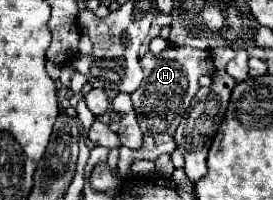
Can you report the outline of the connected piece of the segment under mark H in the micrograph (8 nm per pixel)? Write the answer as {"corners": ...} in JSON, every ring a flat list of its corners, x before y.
{"corners":[[166,47,160,55,152,55,150,51,140,57,140,65,144,69,144,81,142,85,132,93,132,103,134,111,138,115,140,129,144,133,144,143,138,149,130,149,120,145,120,161,118,161,118,171,122,175,128,175,130,163,136,159,148,159,154,161,162,153,172,153,176,149,174,143,174,131,190,107,196,91,200,89,198,79,202,75,212,75,214,73,214,63,212,55,202,49,194,47]]}

